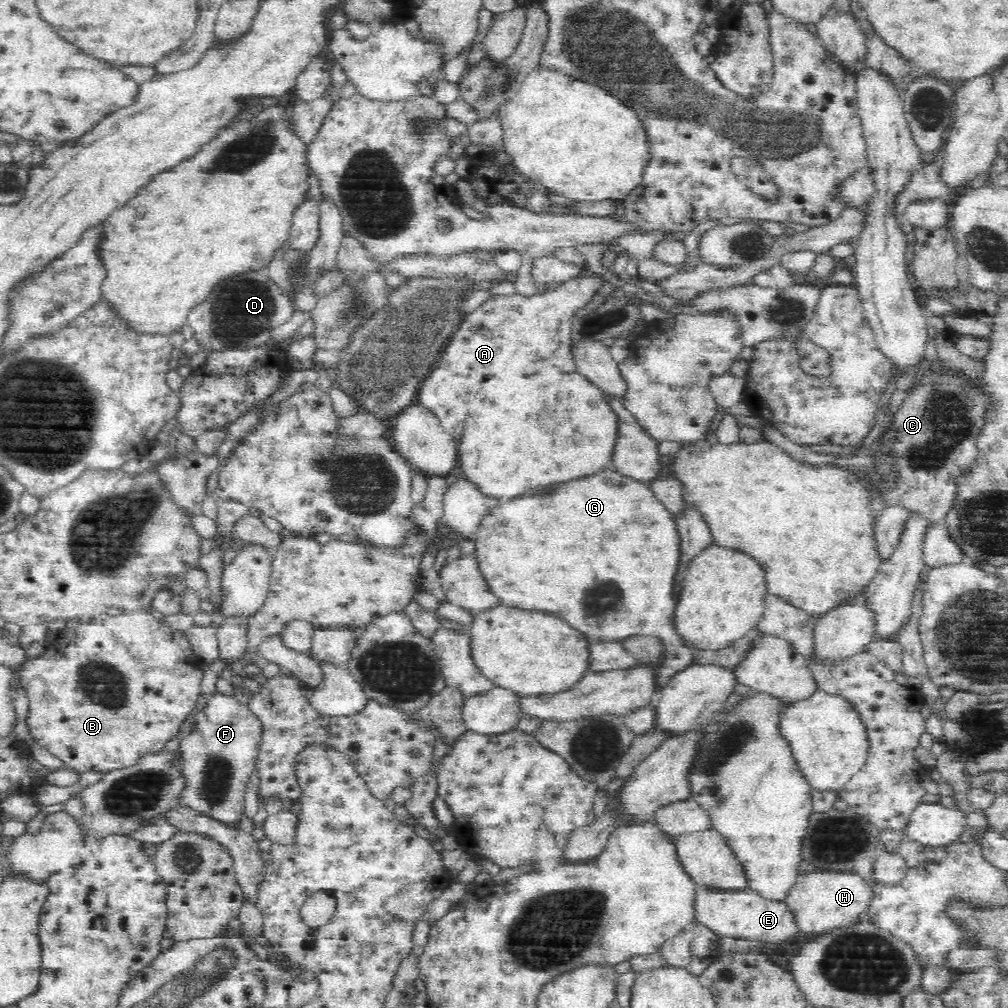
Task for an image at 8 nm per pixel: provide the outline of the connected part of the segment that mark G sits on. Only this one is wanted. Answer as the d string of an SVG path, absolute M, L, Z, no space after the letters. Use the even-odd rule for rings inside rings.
M607 467L602 471L586 476L586 478L578 478L578 480L570 480L566 484L556 484L550 490L544 490L540 494L524 494L520 498L514 498L506 504L498 504L494 509L490 510L486 516L479 522L477 532L474 534L474 542L476 542L475 557L482 571L490 592L498 597L502 604L506 606L516 606L516 608L524 608L524 610L548 610L548 612L558 612L558 608L562 608L560 598L564 594L566 598L566 586L578 588L578 590L586 590L586 606L588 606L588 614L592 616L592 626L596 626L594 616L600 614L600 626L598 632L600 636L604 636L602 641L619 641L629 636L653 636L661 642L661 652L663 659L658 662L657 678L658 688L662 688L670 678L682 670L686 670L692 664L693 655L692 647L685 642L684 638L678 634L676 628L672 626L672 618L674 618L675 608L677 607L676 598L674 598L674 578L678 572L678 560L680 560L680 535L678 527L672 514L665 508L660 499L656 497L653 490L648 484L641 483L638 479L624 476L612 467Z

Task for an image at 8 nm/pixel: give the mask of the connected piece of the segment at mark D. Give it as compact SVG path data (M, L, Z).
M250 271L247 273L240 273L239 275L234 275L233 277L225 278L224 280L221 280L218 284L216 284L214 288L212 288L212 291L209 294L209 296L206 298L206 301L203 301L201 304L194 305L190 309L191 313L187 316L187 322L186 322L186 324L191 326L194 330L193 338L199 341L202 344L202 346L208 348L208 350L210 351L225 350L226 348L229 347L232 347L234 349L248 349L256 347L266 341L270 341L272 330L277 326L283 324L284 322L287 322L292 316L295 308L293 306L292 298L289 298L289 296L287 295L282 295L282 291L280 291L280 289L276 288L274 284L268 284L269 281L266 280L266 278L260 278L258 274L262 274L262 276L264 276L263 272L259 273L256 271Z

